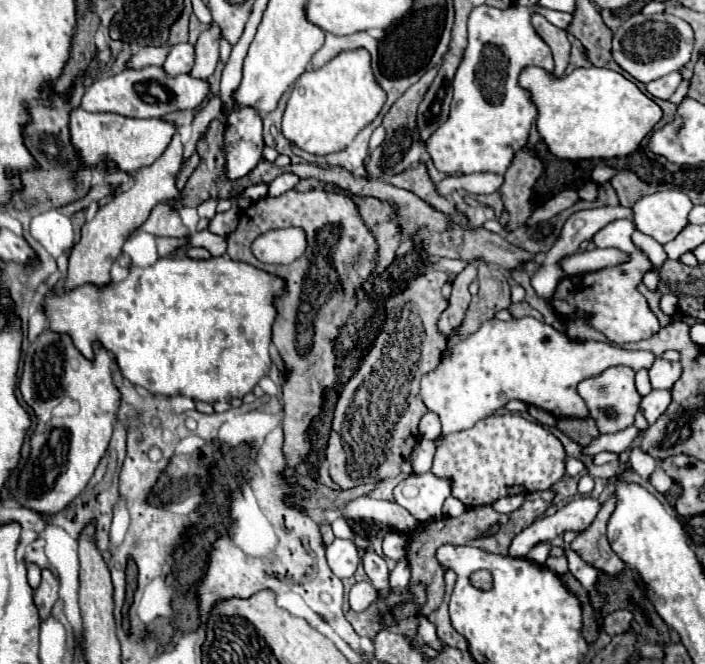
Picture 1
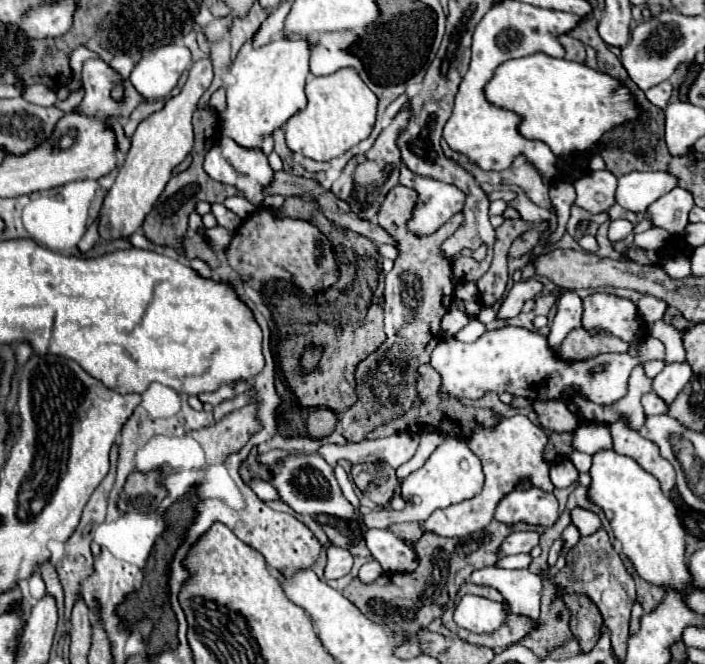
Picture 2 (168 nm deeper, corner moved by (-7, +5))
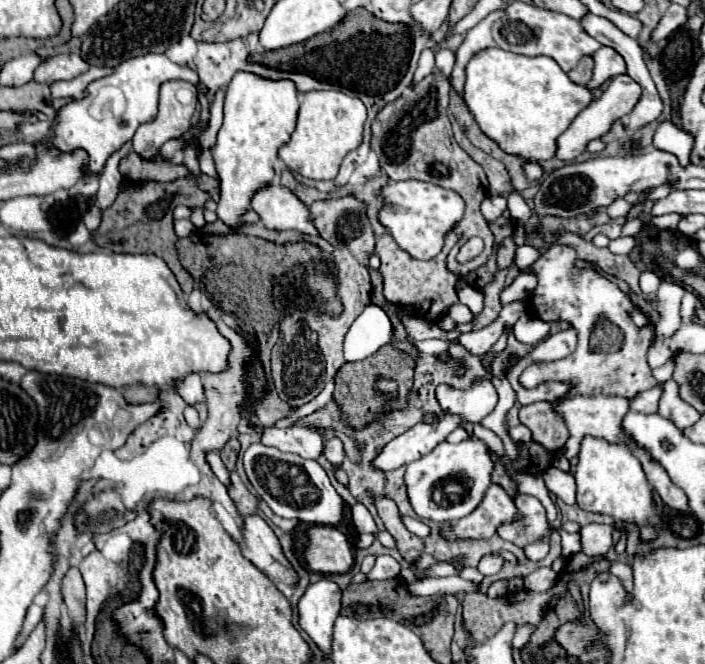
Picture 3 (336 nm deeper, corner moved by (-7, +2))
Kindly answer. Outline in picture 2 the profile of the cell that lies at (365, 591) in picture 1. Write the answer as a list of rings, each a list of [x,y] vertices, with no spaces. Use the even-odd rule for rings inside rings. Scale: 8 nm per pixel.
[[[368,561],[368,563],[364,563],[362,567],[360,567],[360,573],[358,573],[358,577],[364,581],[364,583],[372,583],[372,581],[376,581],[378,577],[380,577],[380,573],[382,573],[382,567],[378,565],[378,561]]]

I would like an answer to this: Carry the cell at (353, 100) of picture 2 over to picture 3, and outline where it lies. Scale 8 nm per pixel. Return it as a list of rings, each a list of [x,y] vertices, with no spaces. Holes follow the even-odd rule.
[[[314,90],[302,94],[298,124],[292,138],[280,148],[280,160],[294,172],[312,180],[330,180],[338,174],[340,162],[362,144],[366,106],[358,96],[340,90]]]

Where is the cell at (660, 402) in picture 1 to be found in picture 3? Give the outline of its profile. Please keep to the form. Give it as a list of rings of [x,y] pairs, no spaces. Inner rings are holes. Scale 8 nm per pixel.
[[[652,388],[652,390],[646,390],[642,394],[638,394],[630,404],[636,412],[642,412],[642,414],[654,414],[658,410],[658,400],[660,400],[660,394],[662,394],[662,388]]]

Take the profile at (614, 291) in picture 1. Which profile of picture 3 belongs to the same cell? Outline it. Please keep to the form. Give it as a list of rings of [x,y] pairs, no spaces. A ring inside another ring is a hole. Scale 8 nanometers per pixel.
[[[616,198],[610,206],[608,206],[608,216],[610,218],[622,218],[622,216],[626,216],[628,214],[628,210],[630,210],[630,204],[624,200],[624,198]]]

